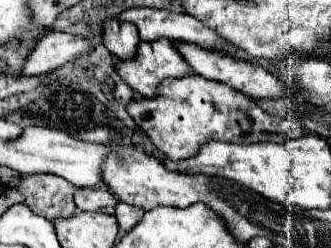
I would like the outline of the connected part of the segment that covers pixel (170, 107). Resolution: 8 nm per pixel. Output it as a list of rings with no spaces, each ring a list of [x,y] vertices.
[[[198,74],[186,78],[168,78],[158,86],[158,96],[148,100],[136,100],[128,104],[128,114],[144,130],[144,134],[156,144],[156,148],[170,160],[186,160],[196,156],[200,146],[210,140],[232,144],[256,144],[300,138],[302,126],[294,118],[280,118],[262,112],[262,108],[244,94],[222,82],[210,82]]]

